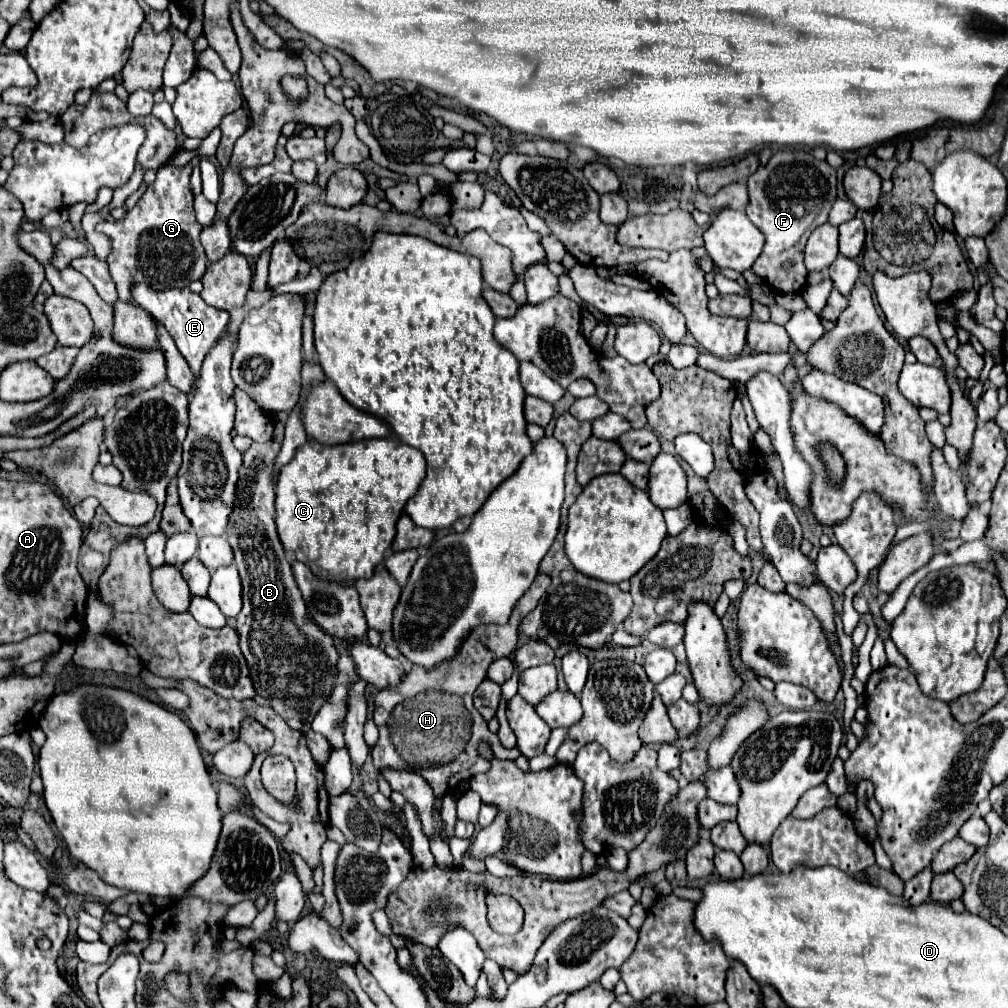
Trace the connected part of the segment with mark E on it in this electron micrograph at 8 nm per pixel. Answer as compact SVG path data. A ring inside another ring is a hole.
M136 284L134 286L134 300L146 312L150 312L154 316L154 320L158 320L160 324L164 324L164 328L170 332L170 336L174 338L180 354L186 358L186 362L190 364L190 368L194 372L192 392L196 392L198 370L202 366L202 360L208 356L210 348L214 344L218 344L218 340L228 332L228 320L230 320L228 312L208 306L200 298L200 294L192 292L190 288L172 288L172 290L166 290L166 292L150 292L148 286Z

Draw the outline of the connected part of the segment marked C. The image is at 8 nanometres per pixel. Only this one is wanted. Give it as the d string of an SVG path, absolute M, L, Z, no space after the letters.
M396 436L358 440L346 444L318 444L308 440L290 464L286 464L276 482L276 526L284 550L304 562L312 574L326 582L358 580L374 576L374 568L384 560L396 536L396 522L408 498L412 498L424 478L426 460L422 452L402 444Z

